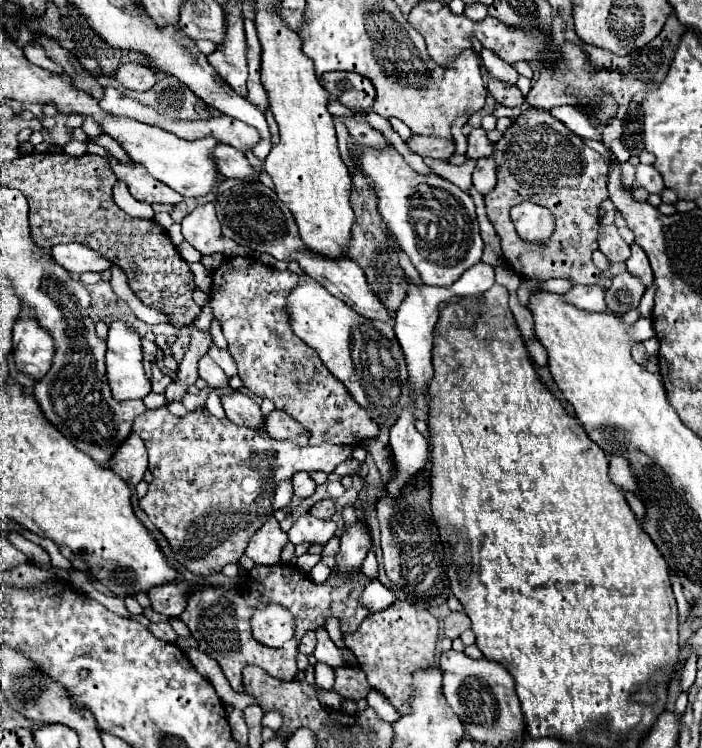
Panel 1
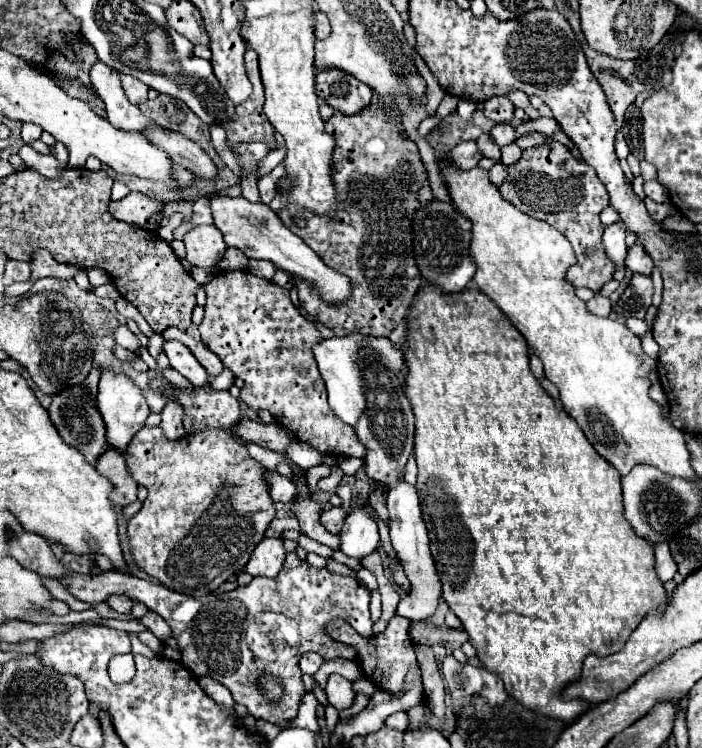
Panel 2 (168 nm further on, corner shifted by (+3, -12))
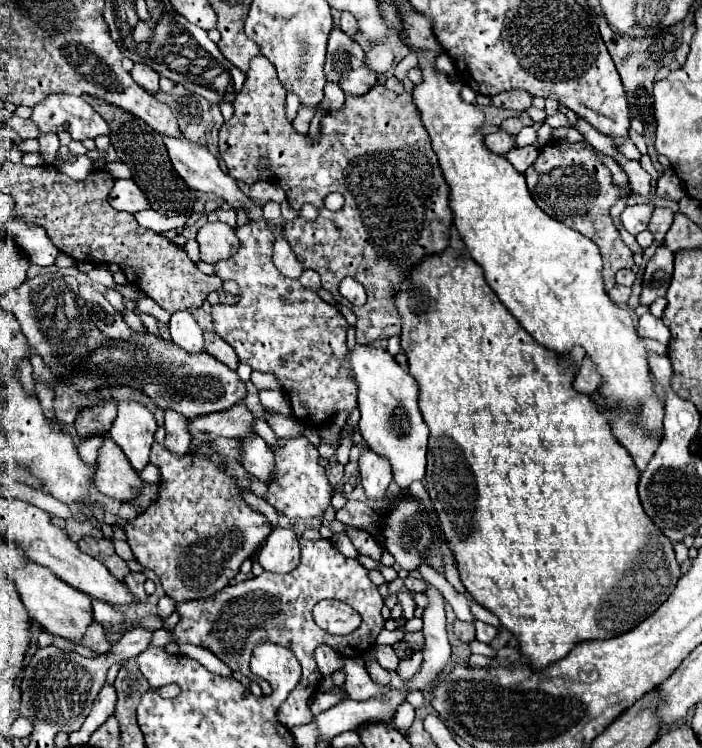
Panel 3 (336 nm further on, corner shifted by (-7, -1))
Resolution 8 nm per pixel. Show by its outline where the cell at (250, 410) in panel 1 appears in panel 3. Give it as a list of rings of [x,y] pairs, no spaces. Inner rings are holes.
[[[150,333],[134,337],[136,343],[116,341],[112,349],[96,349],[92,357],[88,357],[88,361],[80,367],[80,371],[68,377],[68,381],[72,381],[82,393],[102,387],[106,383],[130,385],[150,395],[158,403],[158,407],[174,409],[188,419],[226,411],[246,397],[246,385],[244,381],[240,381],[236,371],[228,369],[226,365],[220,365],[220,361],[216,361],[212,355],[190,355],[178,345]]]

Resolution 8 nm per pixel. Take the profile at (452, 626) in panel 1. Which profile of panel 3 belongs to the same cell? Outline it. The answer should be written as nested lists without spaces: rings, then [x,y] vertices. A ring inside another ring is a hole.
[[[454,621],[454,635],[464,641],[464,643],[470,643],[474,641],[476,637],[476,629],[474,629],[474,623],[466,623],[466,621]]]

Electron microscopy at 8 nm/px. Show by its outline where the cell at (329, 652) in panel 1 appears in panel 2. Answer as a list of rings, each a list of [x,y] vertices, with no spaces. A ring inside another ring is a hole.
[[[332,674],[328,678],[328,686],[326,686],[326,696],[328,696],[328,702],[330,706],[334,706],[336,710],[346,710],[354,704],[354,690],[352,690],[352,682],[342,678],[342,676],[336,676]]]

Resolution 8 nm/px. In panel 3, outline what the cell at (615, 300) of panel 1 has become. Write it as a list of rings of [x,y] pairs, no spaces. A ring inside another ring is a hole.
[[[664,245],[658,247],[644,271],[642,293],[640,293],[642,305],[652,305],[656,297],[666,295],[672,279],[672,269],[674,269],[674,253],[668,251]]]

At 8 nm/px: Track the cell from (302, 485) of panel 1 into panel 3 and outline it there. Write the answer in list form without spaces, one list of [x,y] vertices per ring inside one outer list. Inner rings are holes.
[[[248,437],[242,439],[242,463],[248,473],[252,473],[262,483],[270,485],[276,479],[276,461],[274,451],[268,447],[268,443],[262,437]]]

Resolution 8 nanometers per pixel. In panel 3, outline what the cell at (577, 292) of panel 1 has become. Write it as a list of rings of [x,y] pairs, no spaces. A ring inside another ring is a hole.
[[[614,285],[614,289],[612,289],[612,291],[608,291],[608,295],[610,295],[610,299],[612,299],[616,305],[624,307],[624,305],[626,305],[626,301],[628,301],[628,297],[630,297],[630,287]]]

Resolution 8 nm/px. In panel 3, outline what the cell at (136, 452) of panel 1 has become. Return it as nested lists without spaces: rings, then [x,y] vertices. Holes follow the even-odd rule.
[[[104,437],[104,443],[98,451],[94,485],[100,493],[116,501],[136,499],[136,493],[140,493],[140,489],[144,487],[144,481],[136,471],[132,471],[124,451],[110,437]]]

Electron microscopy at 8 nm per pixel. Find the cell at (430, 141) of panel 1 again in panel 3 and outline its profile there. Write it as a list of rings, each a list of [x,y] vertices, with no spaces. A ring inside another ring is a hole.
[[[496,131],[496,133],[490,133],[484,137],[484,143],[486,147],[492,151],[492,153],[498,153],[498,155],[504,155],[512,149],[514,145],[514,137],[508,135],[506,131]]]

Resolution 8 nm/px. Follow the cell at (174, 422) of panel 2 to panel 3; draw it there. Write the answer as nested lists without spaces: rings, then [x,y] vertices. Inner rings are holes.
[[[166,411],[166,439],[164,445],[174,453],[188,453],[192,435],[188,433],[188,419],[176,411]]]

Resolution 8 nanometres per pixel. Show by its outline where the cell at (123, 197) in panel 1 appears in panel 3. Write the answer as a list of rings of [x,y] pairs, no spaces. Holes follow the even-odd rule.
[[[108,163],[106,165],[106,171],[108,173],[112,173],[114,175],[114,179],[130,179],[132,177],[132,171],[128,169],[128,165],[124,165],[124,163]]]

